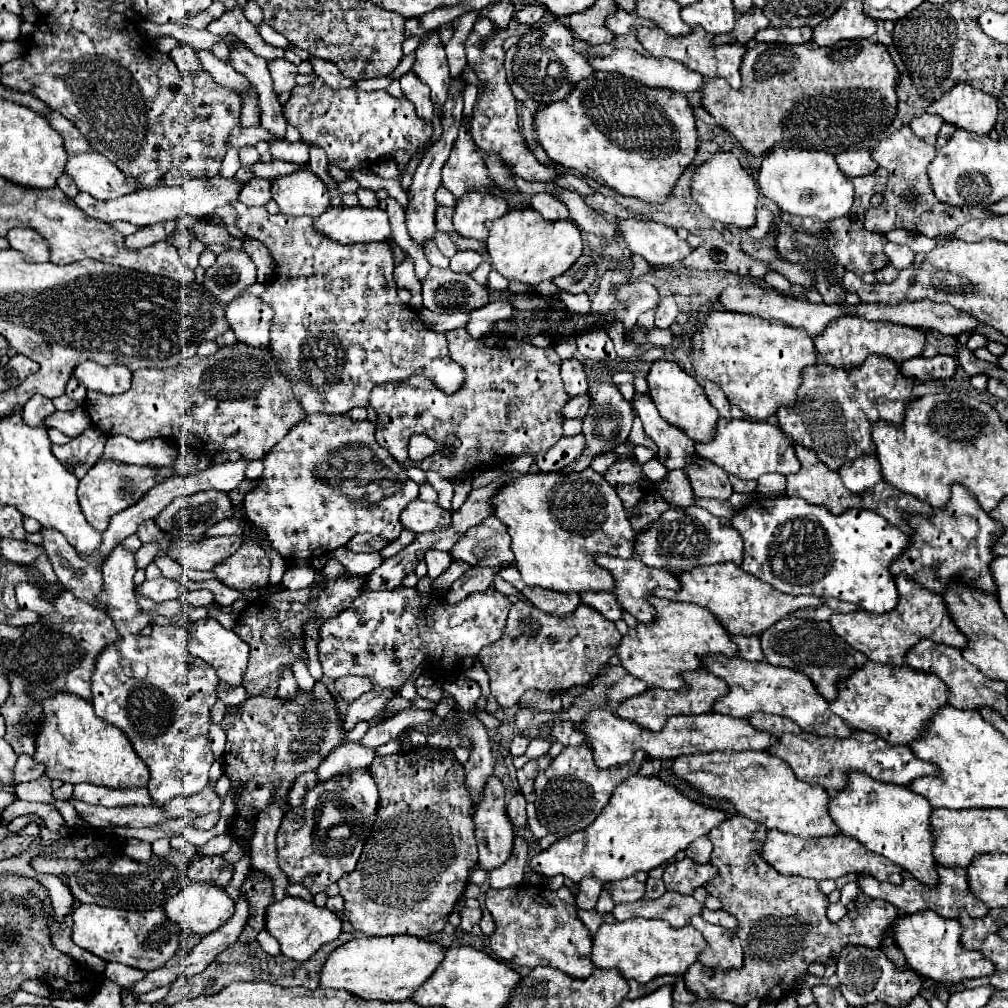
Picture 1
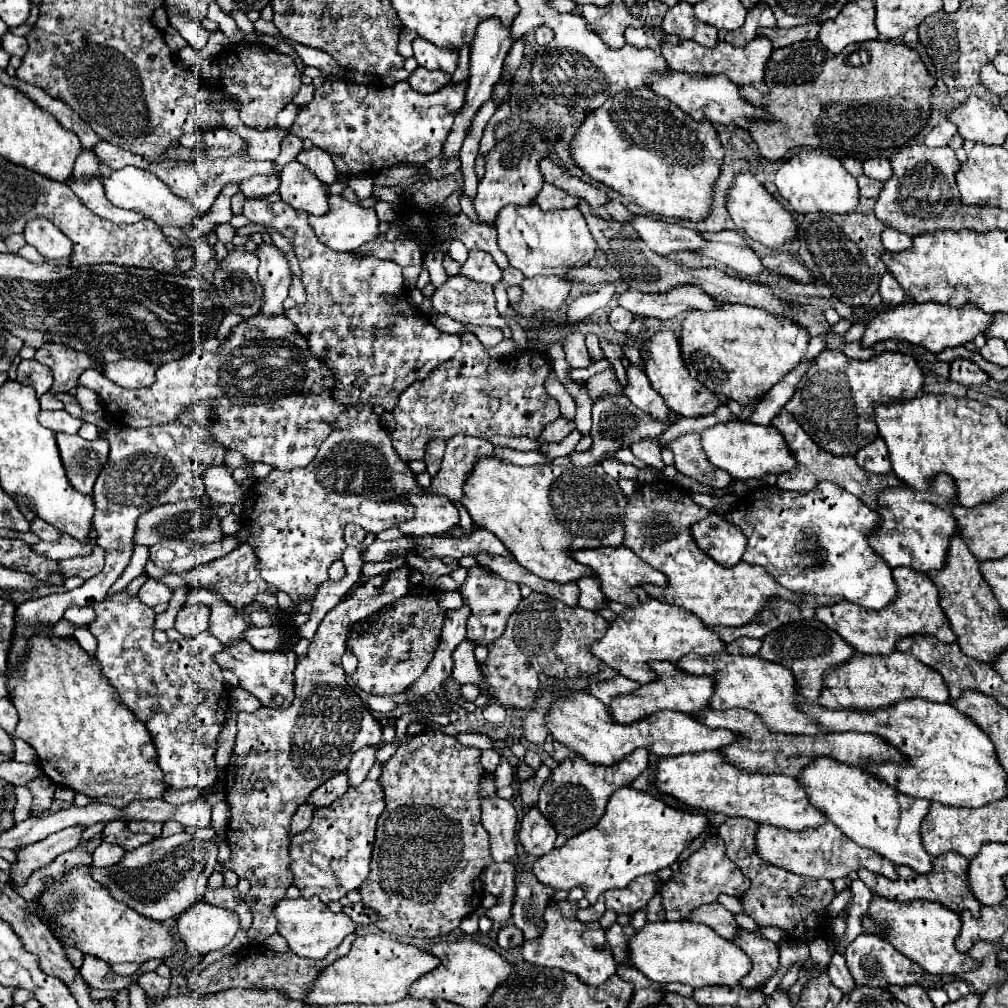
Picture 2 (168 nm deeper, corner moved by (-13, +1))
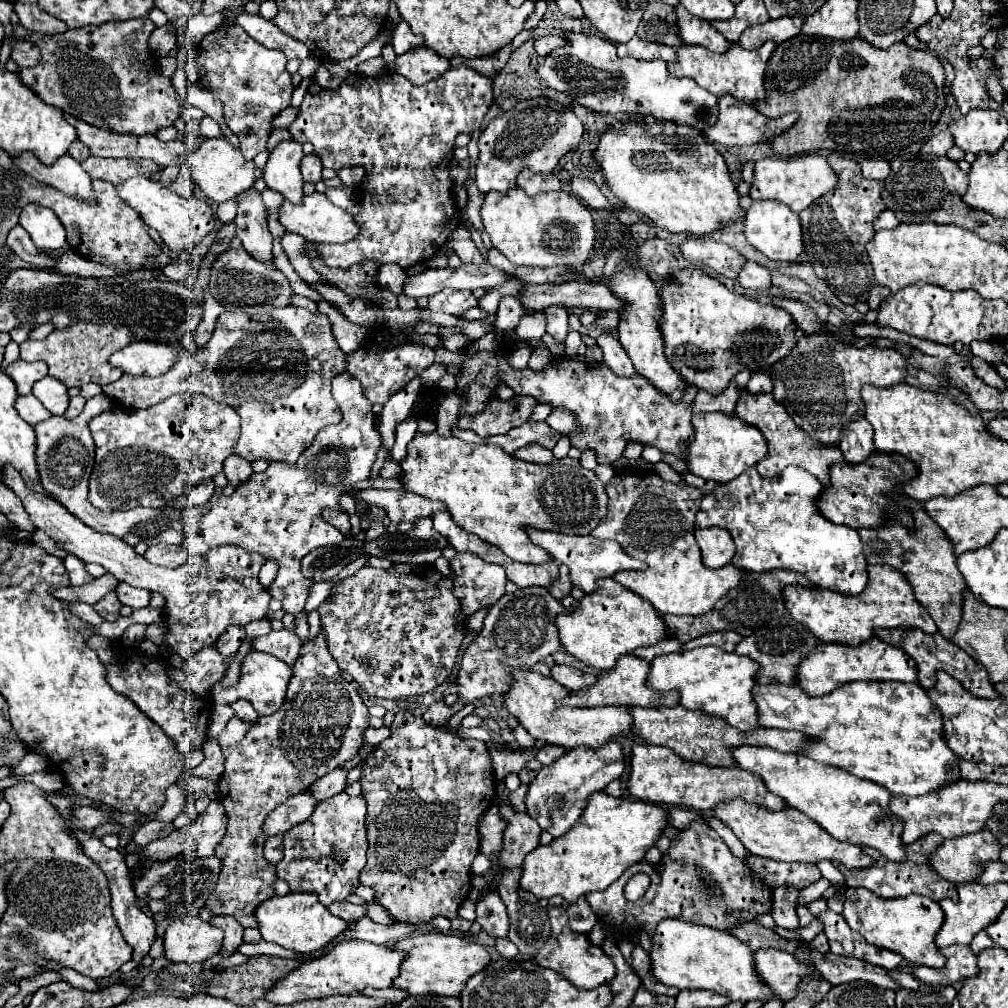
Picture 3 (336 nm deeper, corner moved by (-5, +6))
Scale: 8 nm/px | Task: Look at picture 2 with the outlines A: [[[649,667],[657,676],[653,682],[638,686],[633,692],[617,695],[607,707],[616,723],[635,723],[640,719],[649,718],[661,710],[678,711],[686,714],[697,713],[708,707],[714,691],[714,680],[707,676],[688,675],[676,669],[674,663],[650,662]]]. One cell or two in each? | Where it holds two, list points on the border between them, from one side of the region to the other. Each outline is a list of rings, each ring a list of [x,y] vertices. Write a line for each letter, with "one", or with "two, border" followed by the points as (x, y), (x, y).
A: one

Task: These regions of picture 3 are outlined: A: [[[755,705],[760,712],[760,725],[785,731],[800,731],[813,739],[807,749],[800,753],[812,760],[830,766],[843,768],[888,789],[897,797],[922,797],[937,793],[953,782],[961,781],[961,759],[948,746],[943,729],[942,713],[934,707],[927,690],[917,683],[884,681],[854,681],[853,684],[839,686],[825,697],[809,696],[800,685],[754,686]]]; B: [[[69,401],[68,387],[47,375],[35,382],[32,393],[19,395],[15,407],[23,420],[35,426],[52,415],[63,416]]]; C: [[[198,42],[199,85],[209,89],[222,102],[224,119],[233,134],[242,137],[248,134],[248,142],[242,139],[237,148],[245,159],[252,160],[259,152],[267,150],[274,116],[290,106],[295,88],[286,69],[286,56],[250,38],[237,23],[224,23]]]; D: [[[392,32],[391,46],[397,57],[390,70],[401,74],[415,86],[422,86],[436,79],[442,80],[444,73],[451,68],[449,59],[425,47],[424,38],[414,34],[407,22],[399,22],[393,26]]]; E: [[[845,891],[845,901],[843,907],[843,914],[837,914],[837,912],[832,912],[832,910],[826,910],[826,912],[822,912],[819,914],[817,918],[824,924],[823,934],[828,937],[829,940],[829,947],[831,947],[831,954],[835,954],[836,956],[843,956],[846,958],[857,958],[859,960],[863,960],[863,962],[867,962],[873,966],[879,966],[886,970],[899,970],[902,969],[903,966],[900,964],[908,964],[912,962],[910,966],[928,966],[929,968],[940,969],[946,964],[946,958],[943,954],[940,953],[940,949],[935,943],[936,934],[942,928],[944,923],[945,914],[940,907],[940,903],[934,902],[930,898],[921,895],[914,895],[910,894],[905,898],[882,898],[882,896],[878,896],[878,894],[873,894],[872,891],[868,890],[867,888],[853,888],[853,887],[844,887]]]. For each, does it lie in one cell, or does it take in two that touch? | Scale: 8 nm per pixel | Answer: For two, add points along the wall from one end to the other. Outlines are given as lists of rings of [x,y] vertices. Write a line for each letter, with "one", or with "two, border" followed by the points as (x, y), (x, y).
A: one
B: two, border (31, 394), (42, 404), (52, 414)
C: one
D: two, border (424, 47), (415, 47), (397, 56)
E: two, border (843, 914), (845, 921), (869, 943), (879, 948), (890, 949), (900, 955), (905, 961)

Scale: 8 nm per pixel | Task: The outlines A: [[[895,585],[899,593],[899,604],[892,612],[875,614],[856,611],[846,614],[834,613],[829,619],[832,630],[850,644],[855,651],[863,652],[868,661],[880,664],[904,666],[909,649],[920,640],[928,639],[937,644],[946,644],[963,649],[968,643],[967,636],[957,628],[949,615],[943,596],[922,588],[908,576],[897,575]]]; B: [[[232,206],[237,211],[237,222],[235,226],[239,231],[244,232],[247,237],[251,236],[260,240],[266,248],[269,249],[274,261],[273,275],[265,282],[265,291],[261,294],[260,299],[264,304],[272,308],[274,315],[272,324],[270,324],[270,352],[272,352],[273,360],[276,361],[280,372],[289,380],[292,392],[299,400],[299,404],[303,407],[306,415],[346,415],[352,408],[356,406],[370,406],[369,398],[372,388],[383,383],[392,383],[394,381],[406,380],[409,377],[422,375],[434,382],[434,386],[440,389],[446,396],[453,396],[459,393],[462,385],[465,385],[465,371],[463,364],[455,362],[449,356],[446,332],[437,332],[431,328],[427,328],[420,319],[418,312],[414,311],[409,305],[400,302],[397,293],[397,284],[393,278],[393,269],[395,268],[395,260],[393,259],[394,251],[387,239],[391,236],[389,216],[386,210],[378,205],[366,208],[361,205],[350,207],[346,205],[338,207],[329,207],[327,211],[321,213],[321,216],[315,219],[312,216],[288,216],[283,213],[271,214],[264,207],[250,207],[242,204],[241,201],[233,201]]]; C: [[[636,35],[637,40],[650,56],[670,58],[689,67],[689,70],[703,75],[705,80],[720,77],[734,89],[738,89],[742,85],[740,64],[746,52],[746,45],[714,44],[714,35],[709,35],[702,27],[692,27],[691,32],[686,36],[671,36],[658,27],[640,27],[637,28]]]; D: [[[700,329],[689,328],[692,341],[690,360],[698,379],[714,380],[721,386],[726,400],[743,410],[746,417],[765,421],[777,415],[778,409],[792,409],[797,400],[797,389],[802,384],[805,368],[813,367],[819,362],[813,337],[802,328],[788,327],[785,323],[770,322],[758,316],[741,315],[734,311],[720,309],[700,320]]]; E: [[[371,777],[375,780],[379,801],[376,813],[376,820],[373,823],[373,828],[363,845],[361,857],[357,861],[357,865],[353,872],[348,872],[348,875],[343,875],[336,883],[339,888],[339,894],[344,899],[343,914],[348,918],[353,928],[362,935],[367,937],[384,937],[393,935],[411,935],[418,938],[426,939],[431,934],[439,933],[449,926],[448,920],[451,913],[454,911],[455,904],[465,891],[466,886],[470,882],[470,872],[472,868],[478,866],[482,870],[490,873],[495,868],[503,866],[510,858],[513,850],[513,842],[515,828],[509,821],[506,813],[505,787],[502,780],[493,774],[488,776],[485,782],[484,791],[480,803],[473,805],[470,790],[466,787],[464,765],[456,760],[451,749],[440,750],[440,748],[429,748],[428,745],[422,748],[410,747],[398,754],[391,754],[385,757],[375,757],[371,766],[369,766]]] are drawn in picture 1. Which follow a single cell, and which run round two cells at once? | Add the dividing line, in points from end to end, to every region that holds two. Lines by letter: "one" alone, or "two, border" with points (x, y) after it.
A: one
B: two, border (316, 219), (313, 222), (313, 227), (336, 242), (386, 242)
C: one
D: one
E: two, border (475, 805), (472, 809), (472, 819), (477, 849), (477, 865)

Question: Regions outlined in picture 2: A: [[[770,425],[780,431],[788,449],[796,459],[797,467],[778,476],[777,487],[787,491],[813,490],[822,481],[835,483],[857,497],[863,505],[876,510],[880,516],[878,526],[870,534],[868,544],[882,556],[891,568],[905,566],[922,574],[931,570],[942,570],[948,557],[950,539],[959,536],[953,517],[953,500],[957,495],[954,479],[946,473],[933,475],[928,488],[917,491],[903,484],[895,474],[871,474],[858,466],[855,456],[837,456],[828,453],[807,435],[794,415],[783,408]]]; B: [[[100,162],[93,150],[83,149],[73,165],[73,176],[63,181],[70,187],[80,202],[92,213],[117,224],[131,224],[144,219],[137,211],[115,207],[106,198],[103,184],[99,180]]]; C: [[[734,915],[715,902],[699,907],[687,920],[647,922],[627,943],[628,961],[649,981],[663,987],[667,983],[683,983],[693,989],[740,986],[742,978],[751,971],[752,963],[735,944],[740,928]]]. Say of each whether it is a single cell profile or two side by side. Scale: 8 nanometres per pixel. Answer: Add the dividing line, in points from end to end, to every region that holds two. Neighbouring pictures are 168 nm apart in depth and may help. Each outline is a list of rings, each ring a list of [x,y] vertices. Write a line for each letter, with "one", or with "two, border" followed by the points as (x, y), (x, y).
A: two, border (903, 485), (888, 486), (880, 490), (876, 495), (877, 506), (875, 509)
B: two, border (73, 176), (82, 179), (98, 176)
C: two, border (688, 919), (700, 923), (703, 922), (711, 926), (724, 938), (734, 942)

